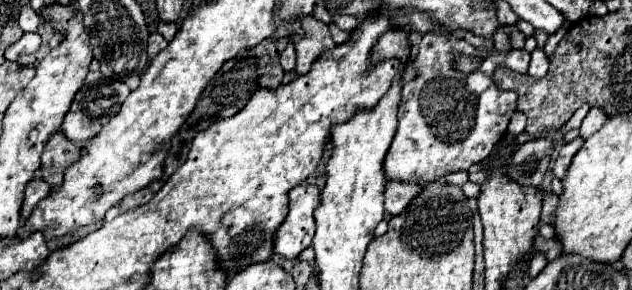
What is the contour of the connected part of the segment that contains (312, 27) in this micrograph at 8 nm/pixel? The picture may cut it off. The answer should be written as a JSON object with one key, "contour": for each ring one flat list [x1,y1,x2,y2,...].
{"contour":[[302,16,300,18,302,28,304,28,304,36,292,36,292,42,296,46,296,72,298,74,306,74,312,66,312,62,318,58,318,54,326,48,334,48,336,42,332,40,328,26,320,20,316,20,314,16]]}

